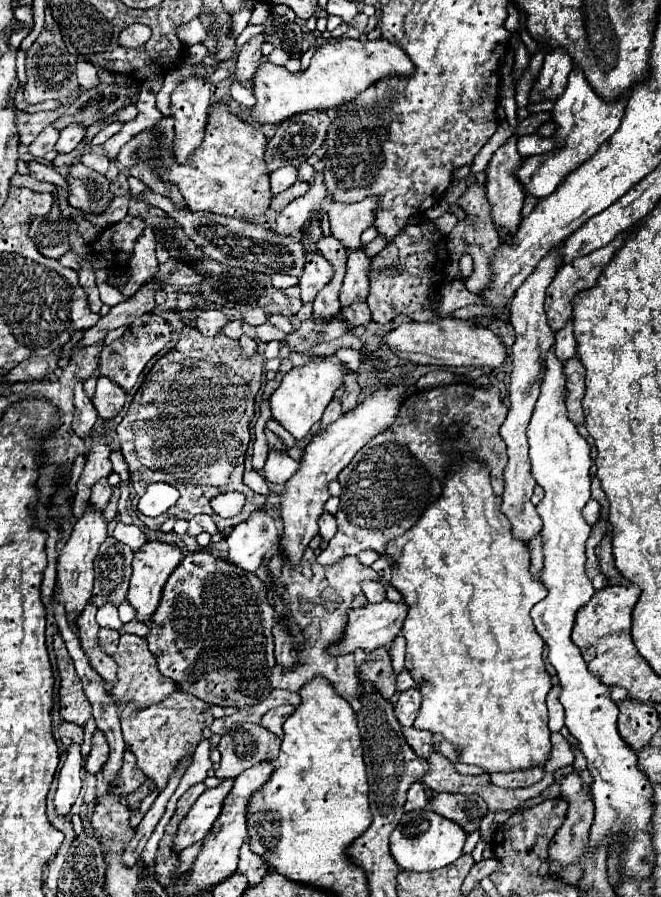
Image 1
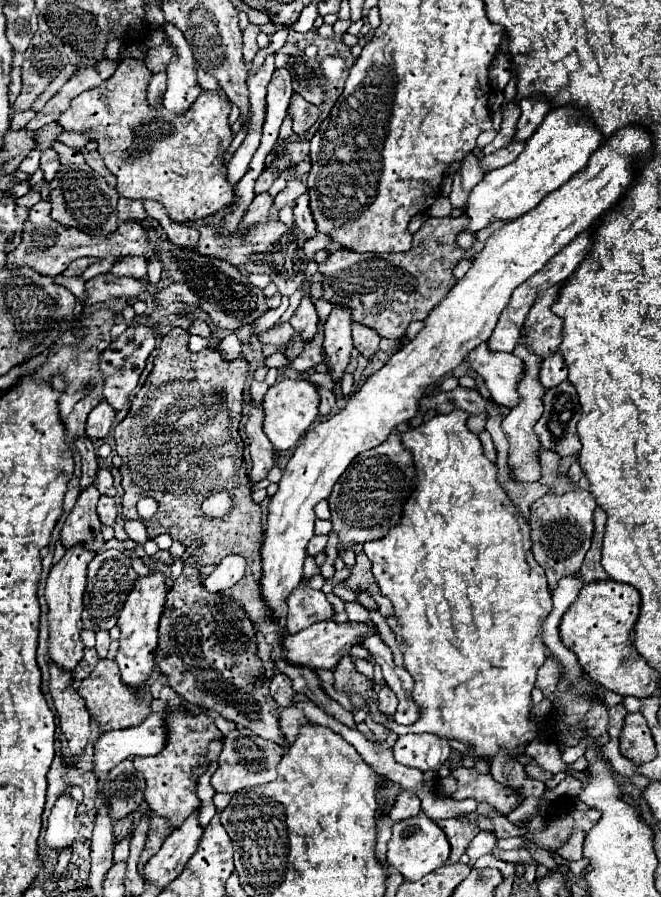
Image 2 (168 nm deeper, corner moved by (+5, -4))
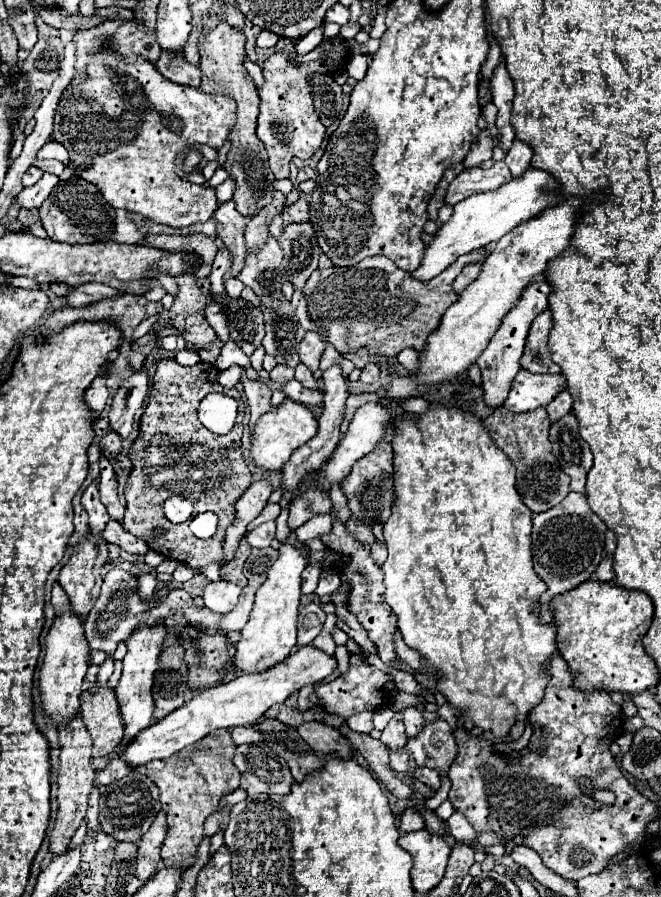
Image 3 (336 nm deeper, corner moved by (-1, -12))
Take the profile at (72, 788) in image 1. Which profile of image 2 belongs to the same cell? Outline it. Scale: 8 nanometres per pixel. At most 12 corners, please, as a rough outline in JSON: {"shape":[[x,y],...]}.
{"shape":[[68,794],[48,816],[44,836],[58,850],[72,846],[80,830],[78,802]]}

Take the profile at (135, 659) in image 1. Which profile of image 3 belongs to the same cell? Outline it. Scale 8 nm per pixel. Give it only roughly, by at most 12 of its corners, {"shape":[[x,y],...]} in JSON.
{"shape":[[114,690],[80,694],[92,758],[110,756],[124,736]]}

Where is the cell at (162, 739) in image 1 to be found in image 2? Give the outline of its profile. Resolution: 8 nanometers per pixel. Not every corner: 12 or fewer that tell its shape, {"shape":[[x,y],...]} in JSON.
{"shape":[[166,710],[156,756],[132,758],[144,800],[178,828],[200,806],[190,770],[222,734],[206,712]]}

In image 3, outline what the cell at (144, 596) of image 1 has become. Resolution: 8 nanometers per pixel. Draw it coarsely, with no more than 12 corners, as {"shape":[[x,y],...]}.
{"shape":[[166,628],[126,642],[116,700],[124,738],[116,756],[152,724],[152,676]]}

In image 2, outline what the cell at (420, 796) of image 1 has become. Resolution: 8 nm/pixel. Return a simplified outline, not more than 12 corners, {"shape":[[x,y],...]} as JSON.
{"shape":[[402,790],[390,810],[394,822],[420,814],[414,792]]}

